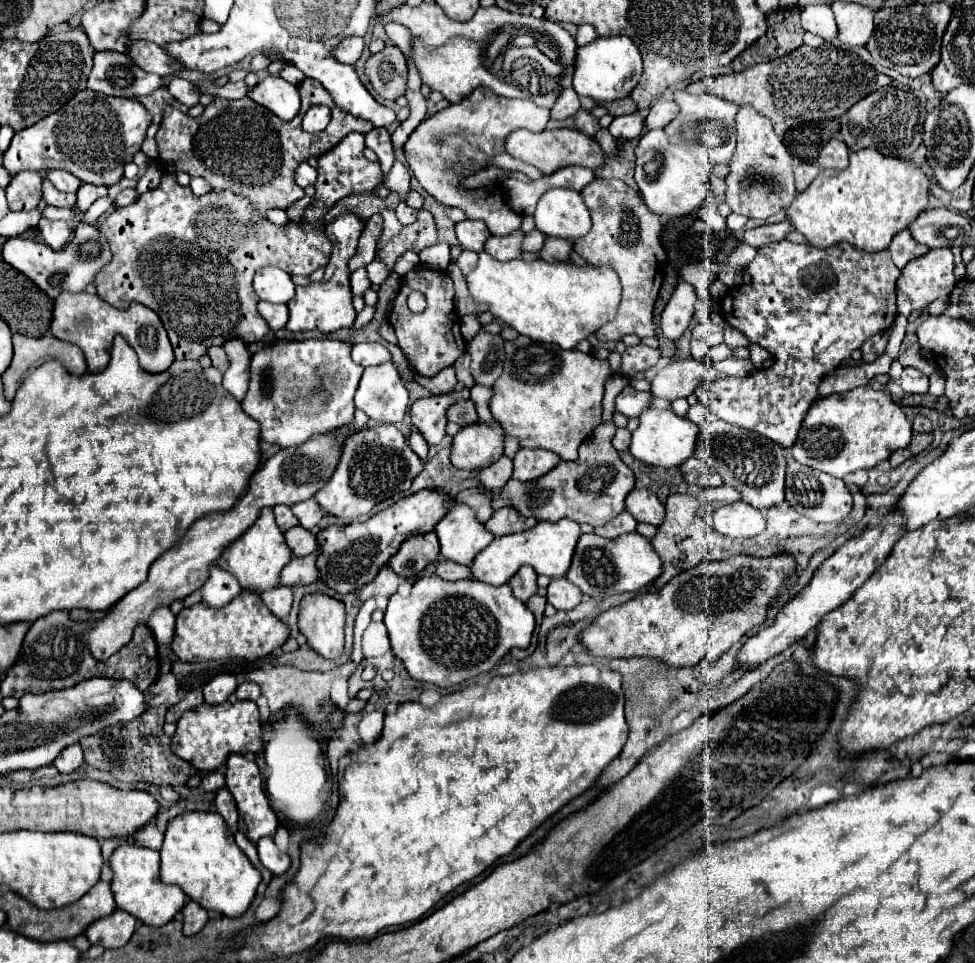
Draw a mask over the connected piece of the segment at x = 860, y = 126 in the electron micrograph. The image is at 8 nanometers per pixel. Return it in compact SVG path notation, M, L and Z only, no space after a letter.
M894 79L888 87L878 89L876 93L870 93L868 97L864 97L864 101L858 101L852 109L848 109L842 115L840 133L850 151L870 147L884 155L910 157L916 151L916 147L922 143L924 119L926 119L924 93L910 85L898 83Z

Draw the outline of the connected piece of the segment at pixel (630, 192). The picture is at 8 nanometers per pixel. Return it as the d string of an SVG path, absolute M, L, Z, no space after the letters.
M594 179L592 185L586 185L582 191L582 199L592 215L592 229L574 241L574 251L588 263L610 265L616 269L624 287L618 315L614 321L600 327L596 331L596 337L604 343L620 341L628 333L636 333L640 339L654 337L656 331L652 323L652 311L666 265L666 253L660 245L662 223L658 215L646 207L640 193L618 179Z

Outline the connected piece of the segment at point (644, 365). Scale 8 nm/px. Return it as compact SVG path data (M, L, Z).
M644 343L628 347L622 355L622 375L632 377L638 371L646 371L652 365L656 365L658 359L660 359L660 351L648 347Z

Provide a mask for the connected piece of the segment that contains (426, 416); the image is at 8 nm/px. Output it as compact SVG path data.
M466 391L460 393L446 393L446 395L432 395L424 399L416 399L410 405L412 423L418 427L422 437L428 445L438 445L446 435L446 409L460 399L466 399Z

